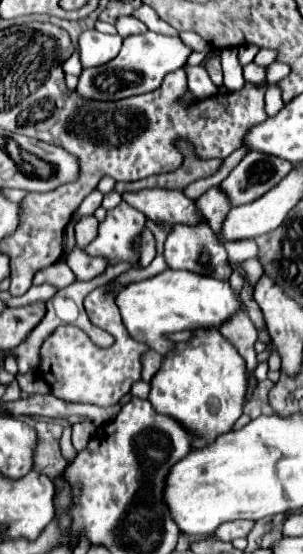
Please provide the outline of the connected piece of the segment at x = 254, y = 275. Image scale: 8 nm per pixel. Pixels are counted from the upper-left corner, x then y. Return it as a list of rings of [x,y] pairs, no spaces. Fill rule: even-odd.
[[[256,259],[246,261],[246,263],[244,263],[244,271],[246,271],[246,279],[248,279],[248,283],[250,283],[250,289],[254,289],[256,283],[258,283],[258,279],[262,277],[262,267],[260,267],[260,263],[258,263]]]

